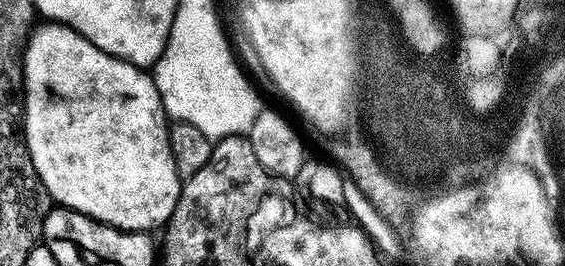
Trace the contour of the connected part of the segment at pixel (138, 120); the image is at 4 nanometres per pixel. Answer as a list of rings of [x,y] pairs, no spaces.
[[[47,21],[42,25],[44,27],[40,31],[39,28],[32,30],[31,37],[27,40],[27,52],[23,58],[23,76],[27,89],[25,133],[29,133],[29,153],[37,173],[45,185],[47,194],[58,206],[68,207],[70,211],[80,211],[82,215],[87,215],[98,223],[117,227],[121,231],[151,233],[154,232],[154,227],[162,228],[170,219],[175,206],[179,204],[181,180],[171,152],[169,116],[163,110],[163,102],[154,78],[144,68],[135,67],[133,64],[125,62],[124,59],[118,59],[101,49],[97,49],[97,45],[93,45],[81,33],[68,25],[56,21]]]

